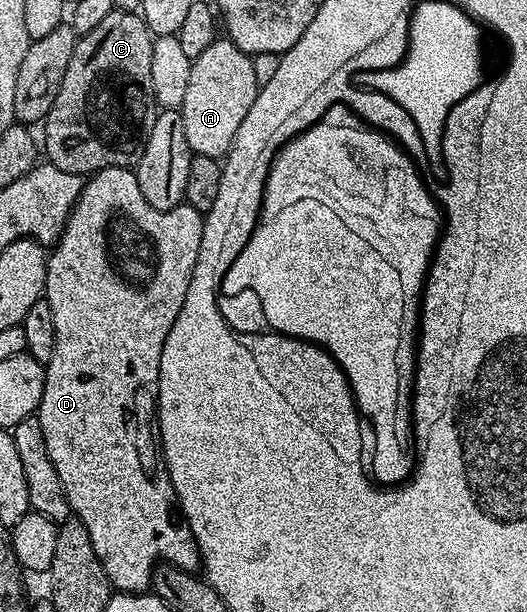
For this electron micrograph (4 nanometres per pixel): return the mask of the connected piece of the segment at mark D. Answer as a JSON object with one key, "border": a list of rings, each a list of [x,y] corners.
{"border":[[[109,167],[103,171],[95,171],[85,180],[70,220],[66,222],[57,243],[53,244],[46,261],[44,297],[48,305],[52,305],[52,321],[56,325],[56,349],[44,364],[44,393],[40,397],[36,414],[40,429],[44,429],[44,445],[48,445],[48,457],[52,457],[52,465],[56,465],[56,474],[60,477],[60,485],[64,485],[71,512],[81,521],[84,529],[88,529],[88,537],[92,537],[92,549],[96,549],[96,557],[100,557],[100,565],[104,565],[104,573],[110,579],[111,588],[118,593],[145,592],[151,586],[154,569],[159,563],[169,563],[172,567],[191,573],[202,567],[198,543],[182,517],[170,475],[160,466],[160,443],[156,438],[156,400],[160,353],[164,353],[164,340],[168,338],[168,329],[172,329],[172,324],[176,322],[176,316],[184,305],[184,297],[188,294],[188,281],[192,281],[192,269],[196,269],[196,253],[200,253],[203,218],[203,212],[189,205],[174,207],[171,211],[152,209],[152,205],[144,201],[144,193],[140,193],[140,181],[131,168]]]}

